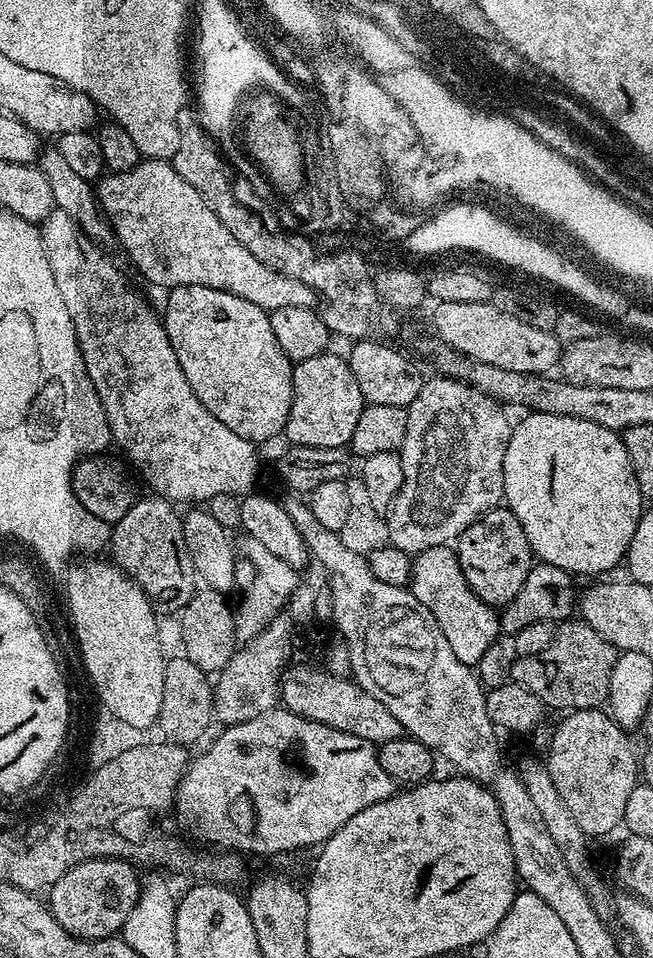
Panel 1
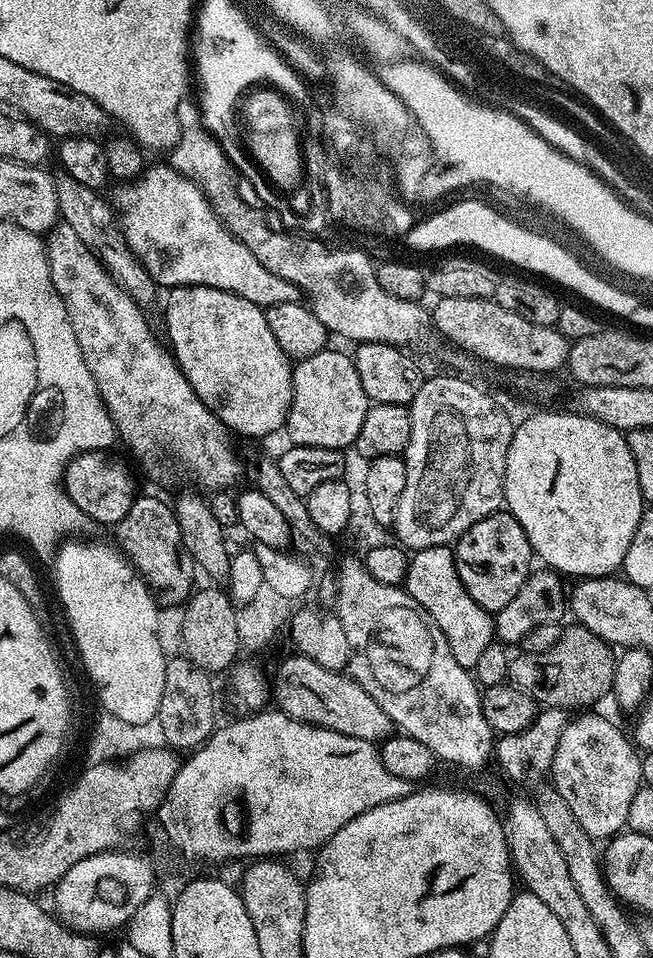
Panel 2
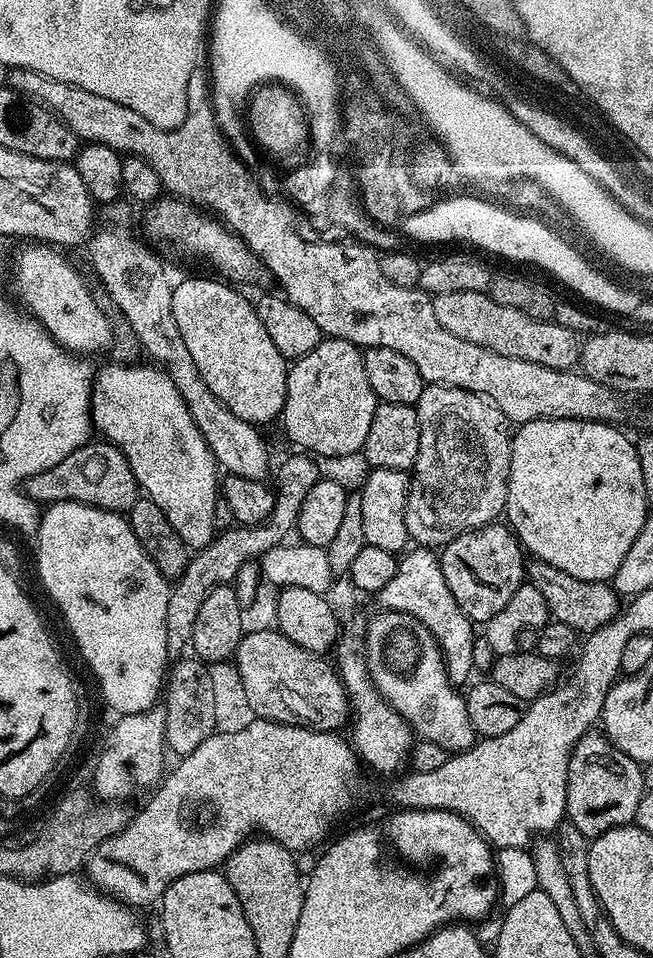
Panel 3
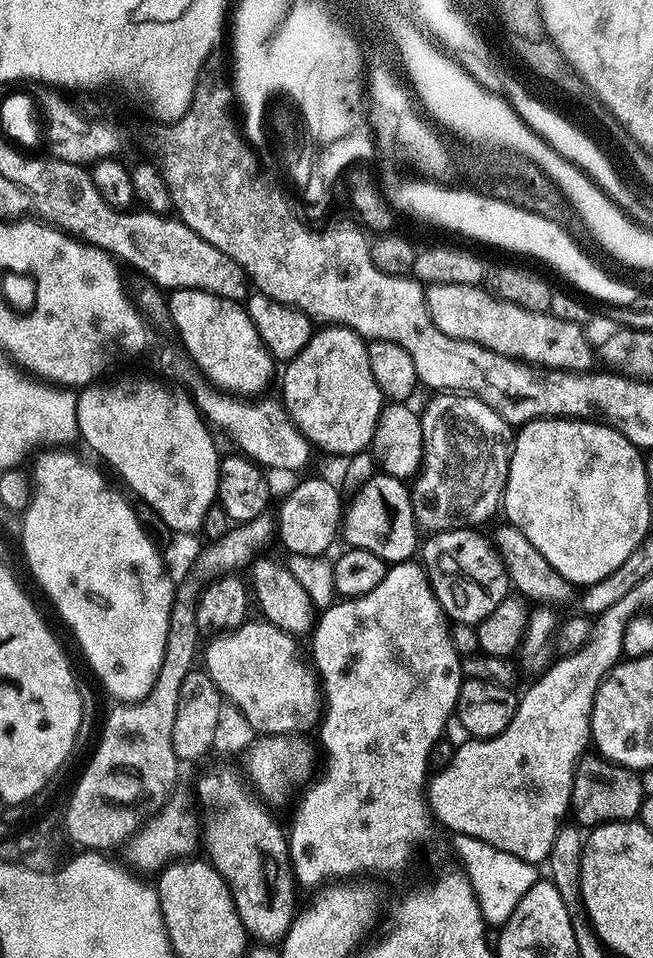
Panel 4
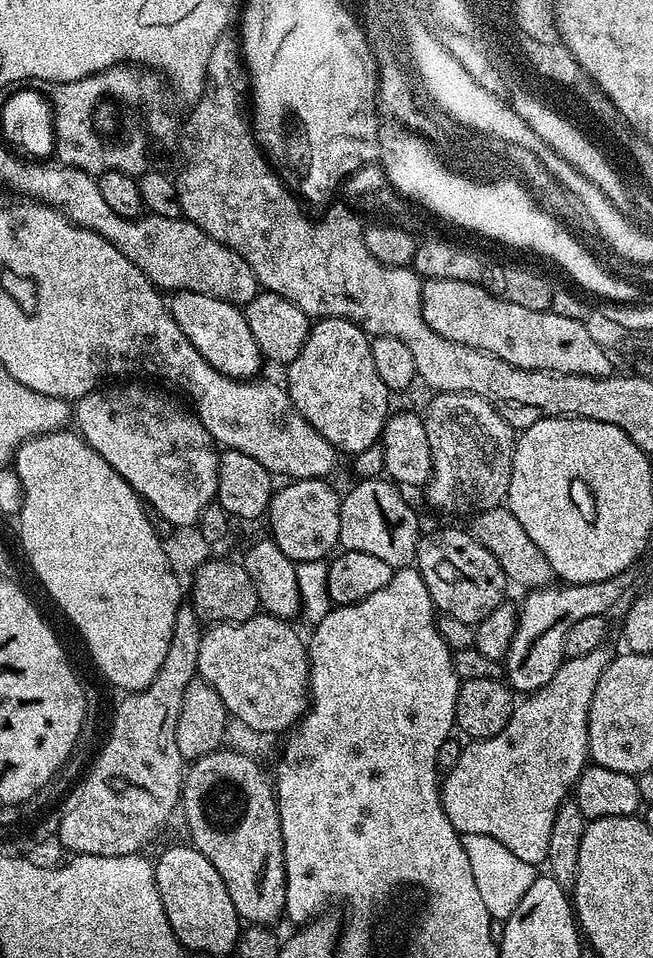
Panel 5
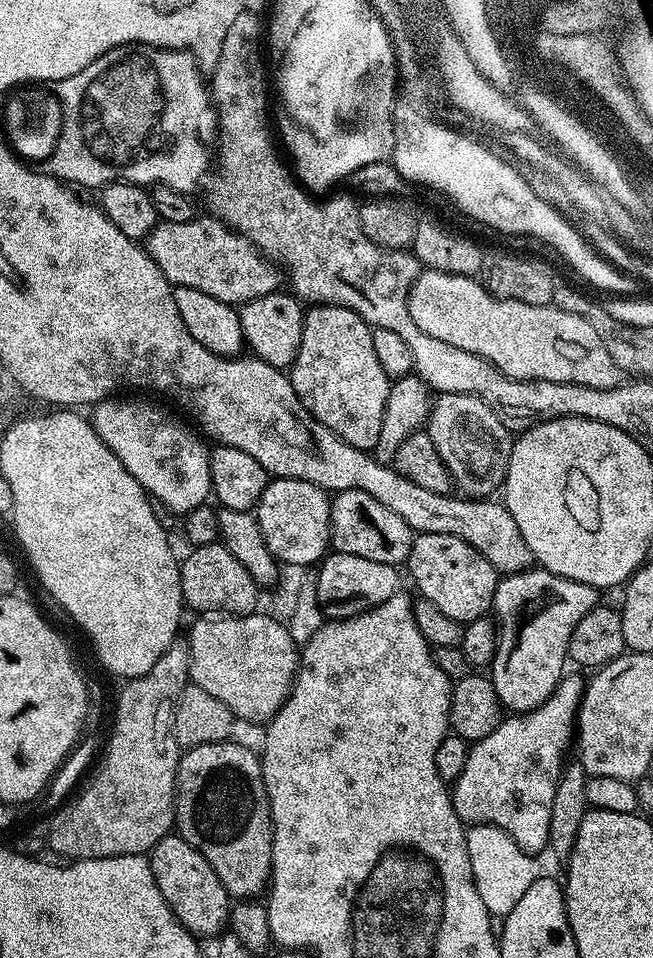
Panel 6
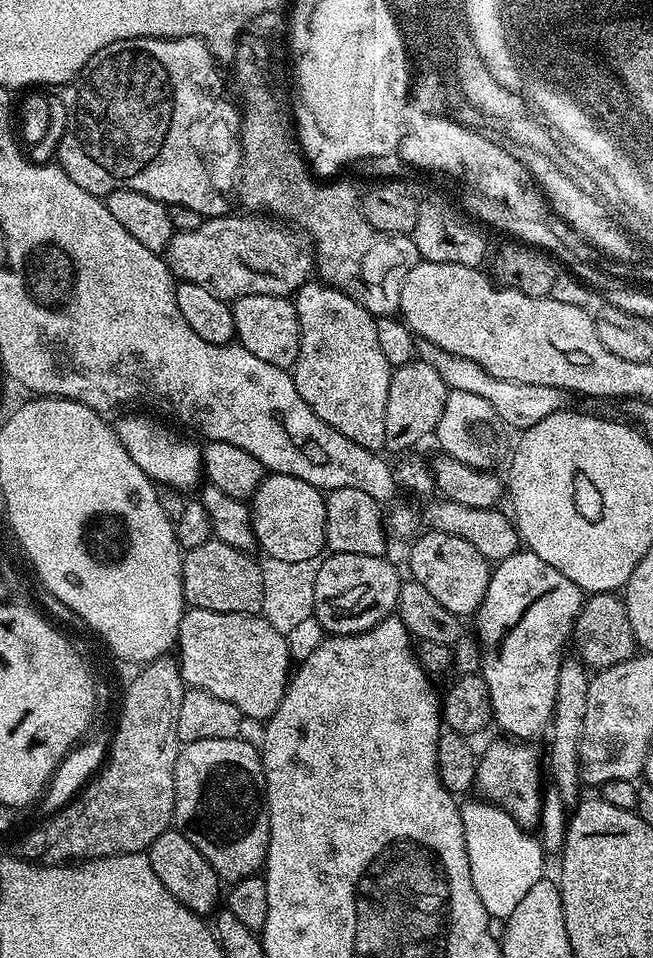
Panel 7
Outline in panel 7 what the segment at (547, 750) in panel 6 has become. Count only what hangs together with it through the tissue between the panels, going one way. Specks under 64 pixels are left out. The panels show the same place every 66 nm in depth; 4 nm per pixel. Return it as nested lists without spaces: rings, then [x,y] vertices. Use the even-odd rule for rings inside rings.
[[[500,738],[494,741],[479,757],[476,765],[475,789],[483,799],[501,804],[507,812],[527,828],[535,827],[540,820],[543,799],[540,786],[540,756],[528,742]]]

